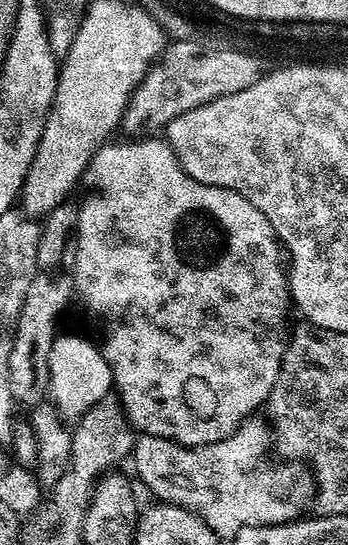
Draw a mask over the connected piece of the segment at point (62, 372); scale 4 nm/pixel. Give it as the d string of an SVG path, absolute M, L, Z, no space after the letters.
M60 334L53 341L53 349L49 353L49 399L60 416L67 421L78 420L93 405L97 405L97 401L101 401L101 397L112 394L113 380L111 370L105 361L102 350L98 346L95 347L87 339L82 339L79 335L63 335Z

